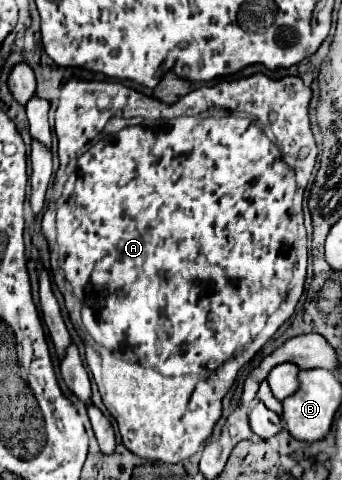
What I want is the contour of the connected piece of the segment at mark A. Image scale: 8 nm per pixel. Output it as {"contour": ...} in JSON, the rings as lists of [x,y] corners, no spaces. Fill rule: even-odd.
{"contour":[[[256,73],[256,75],[246,77],[246,79],[236,79],[236,81],[222,81],[222,83],[218,83],[216,87],[207,87],[203,85],[188,95],[180,98],[180,101],[178,101],[176,105],[172,105],[172,107],[168,107],[167,104],[155,98],[149,98],[139,91],[128,89],[128,87],[124,87],[124,85],[120,85],[120,83],[108,83],[108,81],[80,81],[80,79],[72,79],[72,81],[68,81],[68,83],[62,87],[60,105],[58,105],[58,109],[56,109],[54,122],[54,132],[58,139],[60,175],[64,175],[64,169],[66,169],[68,161],[78,158],[78,156],[85,152],[87,150],[87,146],[98,135],[95,128],[98,119],[112,119],[112,117],[120,117],[125,114],[127,115],[127,118],[141,117],[145,121],[147,120],[144,125],[136,125],[136,127],[126,127],[126,129],[122,129],[122,131],[120,131],[120,143],[102,141],[102,143],[94,145],[90,151],[86,151],[86,153],[78,159],[78,173],[76,173],[76,175],[70,175],[70,179],[68,179],[68,181],[66,181],[66,185],[64,185],[64,191],[62,191],[60,199],[56,201],[56,205],[58,205],[58,221],[56,221],[55,213],[48,209],[43,213],[41,218],[41,230],[48,242],[54,281],[56,281],[56,285],[58,285],[60,293],[64,295],[66,309],[70,311],[71,322],[74,323],[74,327],[85,345],[85,351],[96,351],[94,348],[102,346],[108,351],[112,351],[112,353],[118,353],[118,355],[122,357],[122,359],[120,359],[120,357],[102,357],[102,359],[101,357],[86,357],[86,361],[88,361],[89,371],[92,373],[94,379],[96,379],[96,383],[98,383],[98,391],[100,391],[100,395],[102,395],[102,401],[105,407],[112,417],[114,417],[116,423],[118,423],[118,429],[120,429],[120,435],[122,435],[124,445],[126,445],[132,453],[136,453],[136,455],[140,455],[140,457],[148,457],[148,459],[162,461],[162,463],[180,463],[180,461],[186,461],[190,455],[194,455],[194,453],[198,451],[198,447],[202,445],[202,441],[204,441],[204,439],[208,439],[208,437],[212,435],[212,429],[214,429],[216,421],[218,421],[218,419],[220,419],[220,415],[222,415],[222,399],[224,399],[224,395],[228,393],[228,389],[232,387],[232,383],[234,383],[234,379],[236,379],[236,373],[238,373],[238,371],[240,371],[240,369],[242,369],[242,367],[244,367],[244,365],[246,365],[246,363],[256,355],[256,351],[258,351],[258,349],[260,349],[268,339],[271,339],[272,335],[276,333],[276,329],[278,329],[278,327],[280,327],[280,325],[282,325],[282,323],[284,323],[284,321],[294,313],[294,307],[297,306],[298,299],[300,299],[300,295],[302,295],[302,291],[304,291],[304,279],[306,279],[308,266],[307,233],[303,218],[303,194],[312,177],[312,172],[318,156],[318,147],[315,142],[314,135],[312,135],[312,131],[310,131],[310,121],[308,121],[308,103],[310,103],[310,99],[312,99],[312,91],[310,91],[310,87],[306,87],[306,85],[302,83],[302,79],[300,79],[300,77],[284,77],[284,79],[276,79],[276,81],[274,81],[274,79],[270,79],[270,77],[262,75],[262,73]],[[210,103],[212,103],[214,111],[224,111],[224,113],[208,115],[208,111],[204,111],[204,105],[208,105],[206,109],[210,109]],[[266,127],[274,133],[274,137],[278,139],[278,145],[276,145],[276,143],[272,143],[272,139],[268,139],[268,129],[266,129]],[[186,373],[198,373],[198,375],[200,375],[193,392],[192,385],[194,385],[194,375],[188,375],[188,377],[166,377],[166,375],[186,375]]]}

